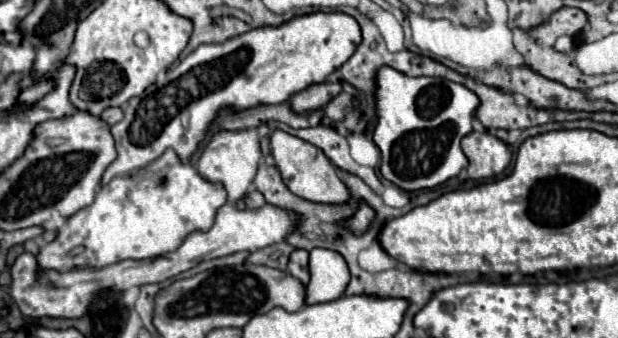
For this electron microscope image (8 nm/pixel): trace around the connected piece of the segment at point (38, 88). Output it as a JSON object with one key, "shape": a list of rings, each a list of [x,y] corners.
{"shape":[[[43,80],[43,82],[35,82],[33,86],[25,88],[19,96],[21,104],[35,104],[37,100],[41,100],[49,90],[53,90],[53,82],[51,80]]]}

